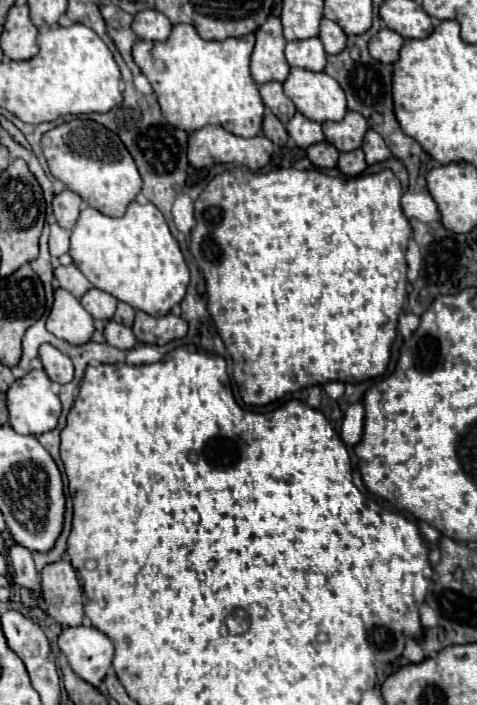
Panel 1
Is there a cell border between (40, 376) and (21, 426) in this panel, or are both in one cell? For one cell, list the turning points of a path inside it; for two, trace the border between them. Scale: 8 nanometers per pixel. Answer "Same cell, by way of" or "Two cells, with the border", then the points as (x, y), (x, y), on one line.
Same cell, by way of (20, 424)

